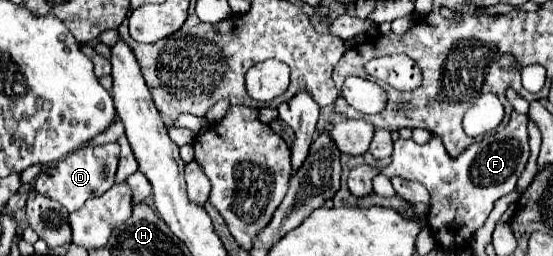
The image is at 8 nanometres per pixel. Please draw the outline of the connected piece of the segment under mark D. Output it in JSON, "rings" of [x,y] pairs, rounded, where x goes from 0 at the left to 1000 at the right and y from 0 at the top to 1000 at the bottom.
{"rings":[[[215,563],[154,570],[154,578],[143,578],[139,594],[128,594],[110,633],[78,656],[74,680],[67,688],[60,734],[74,766],[89,766],[92,781],[103,781],[114,813],[132,828],[132,820],[146,813],[161,773],[183,766],[208,719],[212,633],[215,633]]]}

